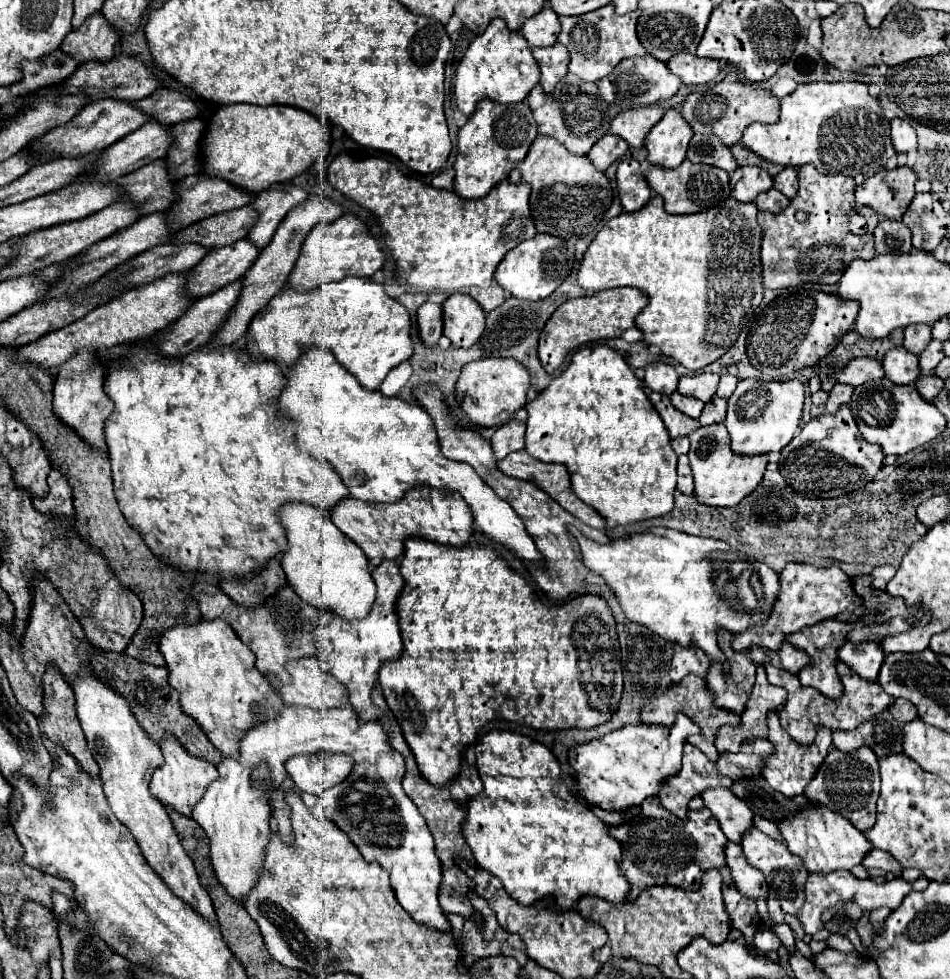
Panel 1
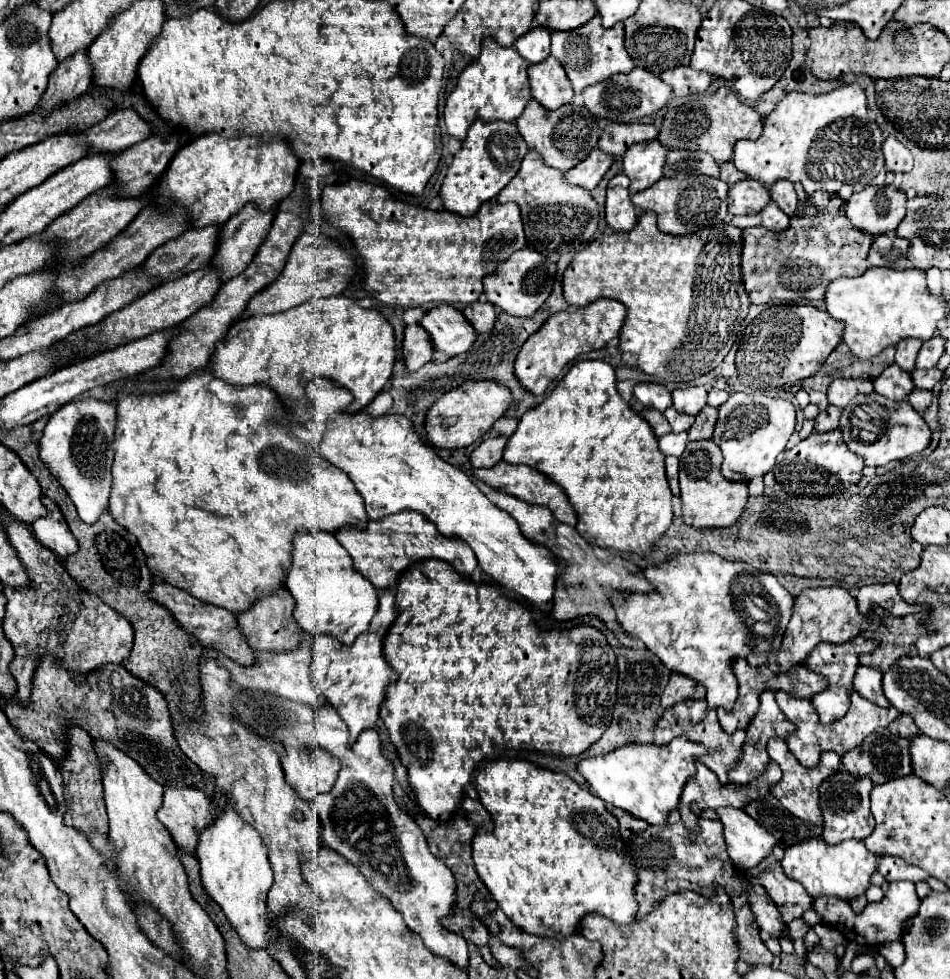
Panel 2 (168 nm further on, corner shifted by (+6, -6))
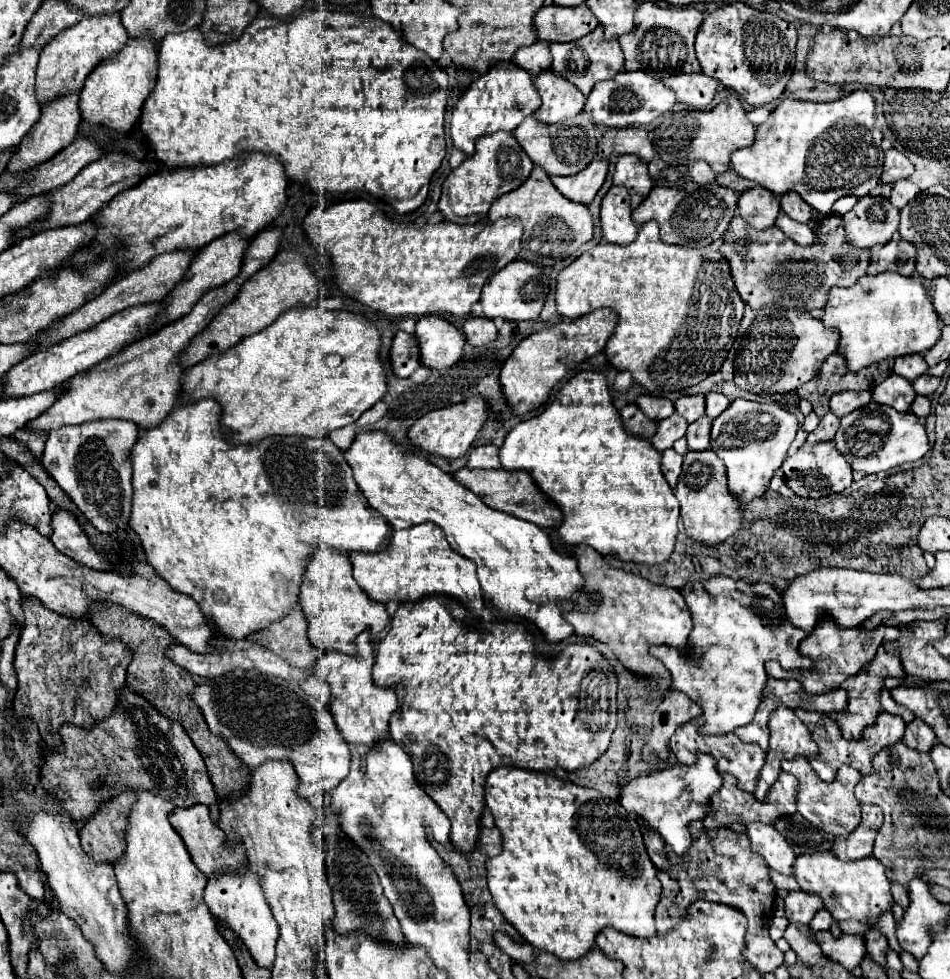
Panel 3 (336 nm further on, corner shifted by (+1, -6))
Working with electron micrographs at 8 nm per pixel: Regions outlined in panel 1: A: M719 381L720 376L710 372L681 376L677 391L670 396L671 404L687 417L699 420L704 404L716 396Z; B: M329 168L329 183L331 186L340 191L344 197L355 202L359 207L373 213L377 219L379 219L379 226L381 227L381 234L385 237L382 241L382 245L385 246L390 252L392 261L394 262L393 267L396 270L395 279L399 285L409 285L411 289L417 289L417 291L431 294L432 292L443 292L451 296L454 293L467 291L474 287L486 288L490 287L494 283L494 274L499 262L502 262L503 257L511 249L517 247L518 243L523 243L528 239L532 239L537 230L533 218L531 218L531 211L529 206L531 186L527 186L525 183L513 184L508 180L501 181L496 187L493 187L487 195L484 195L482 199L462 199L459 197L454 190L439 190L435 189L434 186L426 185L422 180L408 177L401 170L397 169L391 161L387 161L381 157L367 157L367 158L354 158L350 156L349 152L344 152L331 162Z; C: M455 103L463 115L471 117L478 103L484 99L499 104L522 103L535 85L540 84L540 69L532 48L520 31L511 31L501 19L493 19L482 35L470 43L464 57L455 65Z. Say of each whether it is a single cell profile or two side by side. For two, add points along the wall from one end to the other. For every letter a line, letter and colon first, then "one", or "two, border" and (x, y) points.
A: two, border (676, 391), (686, 396), (697, 398), (703, 404)
B: one
C: one

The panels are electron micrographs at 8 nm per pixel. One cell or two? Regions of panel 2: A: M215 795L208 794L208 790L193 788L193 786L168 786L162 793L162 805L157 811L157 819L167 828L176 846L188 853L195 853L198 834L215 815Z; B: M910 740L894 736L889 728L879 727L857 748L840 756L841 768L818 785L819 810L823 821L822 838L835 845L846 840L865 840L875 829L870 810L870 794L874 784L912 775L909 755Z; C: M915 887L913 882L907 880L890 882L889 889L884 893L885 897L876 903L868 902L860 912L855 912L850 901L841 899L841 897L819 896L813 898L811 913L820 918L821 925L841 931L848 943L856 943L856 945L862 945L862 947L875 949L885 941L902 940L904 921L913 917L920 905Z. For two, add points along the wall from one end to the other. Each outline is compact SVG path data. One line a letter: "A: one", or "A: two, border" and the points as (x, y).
A: one
B: two, border (841, 767), (850, 774), (868, 776), (874, 783)
C: one

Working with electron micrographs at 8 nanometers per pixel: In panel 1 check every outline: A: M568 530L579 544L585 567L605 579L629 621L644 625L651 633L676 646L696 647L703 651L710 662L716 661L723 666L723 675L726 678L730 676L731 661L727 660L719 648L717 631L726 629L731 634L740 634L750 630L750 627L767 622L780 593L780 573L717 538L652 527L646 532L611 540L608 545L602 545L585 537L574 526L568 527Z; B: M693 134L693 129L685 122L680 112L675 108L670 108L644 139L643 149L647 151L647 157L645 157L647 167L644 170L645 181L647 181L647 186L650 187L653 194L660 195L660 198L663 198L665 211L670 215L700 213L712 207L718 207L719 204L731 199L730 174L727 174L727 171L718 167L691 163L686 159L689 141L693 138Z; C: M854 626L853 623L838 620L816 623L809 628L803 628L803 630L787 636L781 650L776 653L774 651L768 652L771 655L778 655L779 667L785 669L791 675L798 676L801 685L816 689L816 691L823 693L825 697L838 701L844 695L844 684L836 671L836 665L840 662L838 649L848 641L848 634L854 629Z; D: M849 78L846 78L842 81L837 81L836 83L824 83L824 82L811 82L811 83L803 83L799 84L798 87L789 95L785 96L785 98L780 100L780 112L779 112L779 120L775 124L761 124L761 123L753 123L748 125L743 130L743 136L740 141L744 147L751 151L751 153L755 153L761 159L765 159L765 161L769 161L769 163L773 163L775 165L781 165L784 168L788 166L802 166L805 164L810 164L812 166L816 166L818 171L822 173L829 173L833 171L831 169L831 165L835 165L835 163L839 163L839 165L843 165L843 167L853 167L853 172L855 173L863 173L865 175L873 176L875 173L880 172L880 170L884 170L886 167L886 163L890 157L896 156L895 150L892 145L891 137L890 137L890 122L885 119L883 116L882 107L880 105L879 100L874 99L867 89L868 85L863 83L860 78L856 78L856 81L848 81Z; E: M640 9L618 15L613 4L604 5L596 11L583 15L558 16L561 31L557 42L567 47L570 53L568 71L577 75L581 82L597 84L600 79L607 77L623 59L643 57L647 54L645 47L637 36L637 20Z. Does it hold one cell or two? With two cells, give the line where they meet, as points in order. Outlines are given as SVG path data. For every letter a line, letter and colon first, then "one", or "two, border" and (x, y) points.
A: one
B: two, border (685, 157), (674, 168), (655, 164), (647, 165)
C: two, border (786, 642), (801, 648), (811, 658), (798, 675)
D: one
E: one

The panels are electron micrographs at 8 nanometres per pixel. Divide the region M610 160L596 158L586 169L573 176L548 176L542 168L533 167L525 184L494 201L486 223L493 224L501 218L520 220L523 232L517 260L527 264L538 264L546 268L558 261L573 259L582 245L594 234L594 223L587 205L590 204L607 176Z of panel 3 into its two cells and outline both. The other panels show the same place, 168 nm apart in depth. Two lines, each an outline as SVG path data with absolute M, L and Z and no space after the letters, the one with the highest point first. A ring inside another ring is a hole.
M596 158L586 169L573 176L550 176L562 196L577 204L590 204L607 176L610 160Z
M535 166L529 180L526 180L521 188L494 201L486 223L493 224L496 220L506 217L520 220L523 227L517 260L538 264L543 268L553 266L564 259L575 258L582 245L588 243L594 234L594 223L588 207L562 196L550 181L548 173Z

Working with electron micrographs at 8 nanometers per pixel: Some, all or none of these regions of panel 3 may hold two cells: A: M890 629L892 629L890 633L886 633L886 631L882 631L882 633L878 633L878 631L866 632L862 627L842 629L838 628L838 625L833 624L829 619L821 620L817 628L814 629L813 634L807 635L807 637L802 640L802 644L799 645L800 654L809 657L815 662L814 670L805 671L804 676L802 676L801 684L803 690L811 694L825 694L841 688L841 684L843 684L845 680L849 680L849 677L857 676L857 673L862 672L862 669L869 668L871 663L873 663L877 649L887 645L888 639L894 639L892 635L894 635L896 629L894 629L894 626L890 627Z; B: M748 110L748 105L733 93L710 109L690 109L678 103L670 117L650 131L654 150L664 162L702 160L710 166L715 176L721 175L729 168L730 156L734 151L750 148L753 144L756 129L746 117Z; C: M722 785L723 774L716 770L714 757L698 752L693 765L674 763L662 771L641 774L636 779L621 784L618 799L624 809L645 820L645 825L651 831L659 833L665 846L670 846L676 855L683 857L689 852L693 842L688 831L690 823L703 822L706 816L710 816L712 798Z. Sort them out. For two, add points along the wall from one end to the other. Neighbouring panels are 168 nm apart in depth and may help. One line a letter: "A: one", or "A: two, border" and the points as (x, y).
A: one
B: one
C: one

